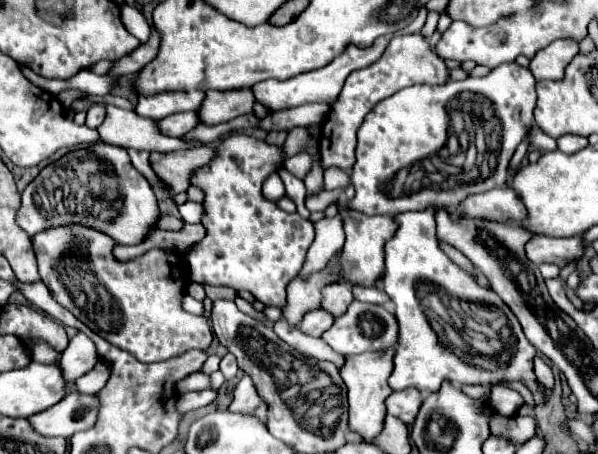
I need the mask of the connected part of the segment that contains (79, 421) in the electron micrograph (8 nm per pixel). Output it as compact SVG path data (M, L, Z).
M71 390L61 402L39 414L33 414L27 420L31 422L31 428L39 434L71 438L73 434L95 424L97 406L99 402L95 396L83 396L77 390Z

